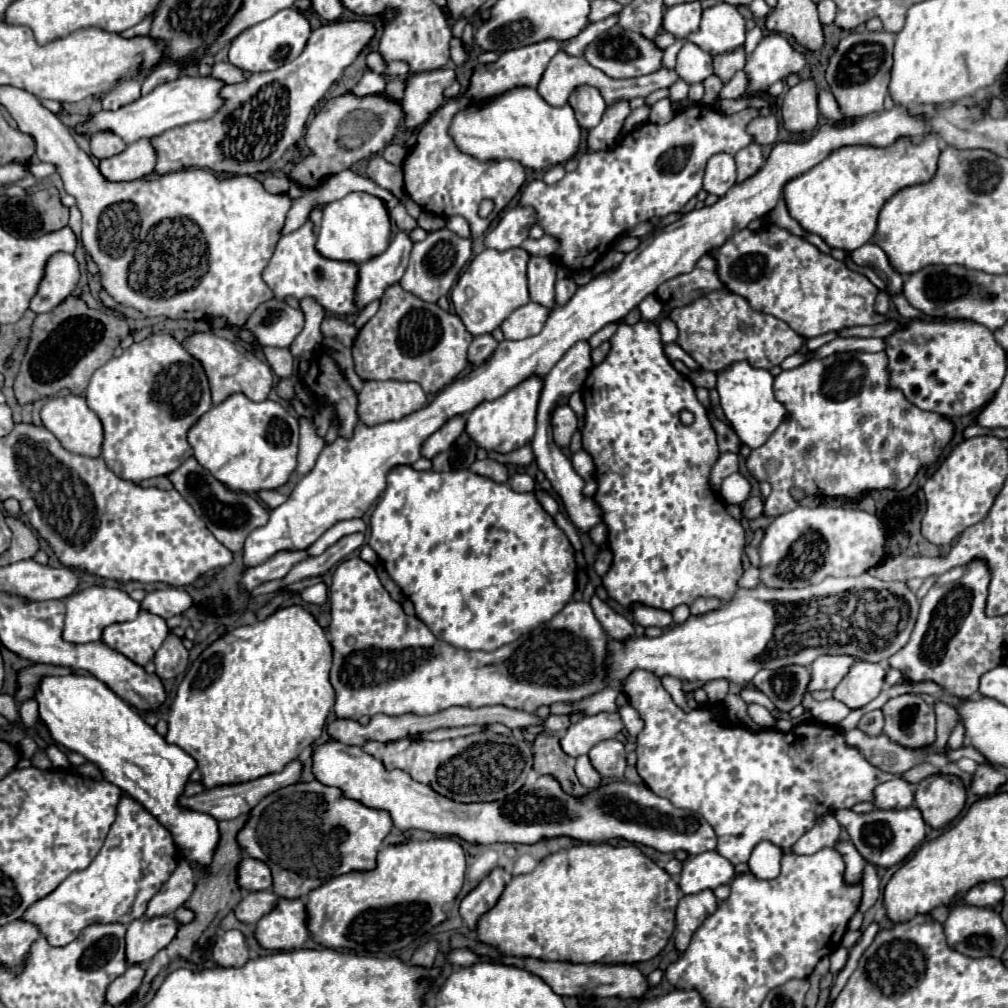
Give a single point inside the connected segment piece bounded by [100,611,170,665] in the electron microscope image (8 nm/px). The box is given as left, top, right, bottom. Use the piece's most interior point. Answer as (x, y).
(138, 640)

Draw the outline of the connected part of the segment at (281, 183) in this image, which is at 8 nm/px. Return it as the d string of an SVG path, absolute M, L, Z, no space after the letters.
M268 175L262 183L264 183L266 191L270 191L270 193L286 193L286 187L288 187L288 177Z

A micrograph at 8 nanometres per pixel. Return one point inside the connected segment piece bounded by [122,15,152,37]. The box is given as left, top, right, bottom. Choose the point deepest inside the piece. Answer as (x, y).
(142, 28)

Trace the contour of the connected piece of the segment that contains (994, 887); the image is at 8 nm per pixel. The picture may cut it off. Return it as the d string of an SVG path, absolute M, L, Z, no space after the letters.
M988 881L972 887L964 899L968 905L974 905L974 907L994 907L1002 901L1002 897L1004 897L1002 885L996 881Z

